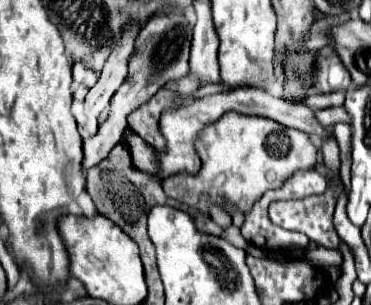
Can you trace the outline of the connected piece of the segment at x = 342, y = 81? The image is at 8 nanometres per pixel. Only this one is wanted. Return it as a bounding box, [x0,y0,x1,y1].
[311,45,351,93]

